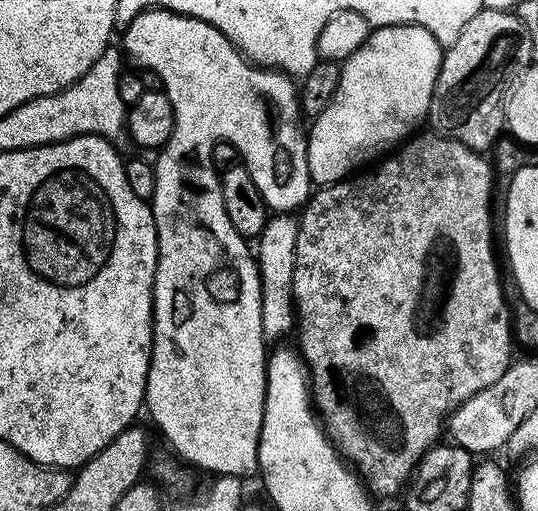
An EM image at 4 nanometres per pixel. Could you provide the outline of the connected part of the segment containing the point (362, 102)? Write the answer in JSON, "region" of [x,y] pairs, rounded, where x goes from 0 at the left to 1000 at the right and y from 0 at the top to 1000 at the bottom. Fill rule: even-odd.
{"region":[[[712,49],[695,55],[675,92],[667,92],[667,100],[654,104],[634,127],[630,178],[623,178],[623,194],[608,202],[608,217],[600,217],[600,225],[587,229],[572,247],[571,327],[576,356],[589,366],[621,362],[625,354],[662,341],[673,327],[714,309],[725,294],[743,286],[773,254],[768,250],[797,227],[797,204],[820,137],[822,110],[823,90],[784,49]]]}

